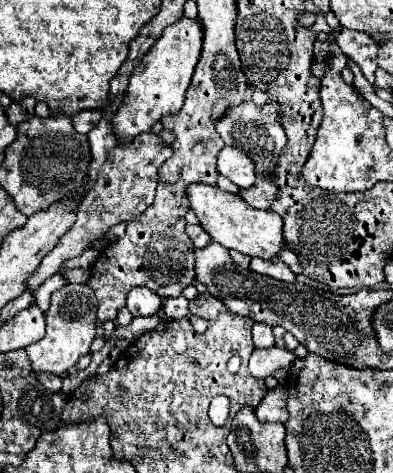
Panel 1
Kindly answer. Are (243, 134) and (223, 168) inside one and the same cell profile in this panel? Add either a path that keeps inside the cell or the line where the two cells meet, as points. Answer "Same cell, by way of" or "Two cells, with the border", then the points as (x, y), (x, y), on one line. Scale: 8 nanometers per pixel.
Two cells, with the border (225, 145), (232, 148), (239, 148), (242, 152), (244, 152), (244, 154), (247, 154), (250, 158), (252, 158), (253, 163), (255, 164), (257, 177)

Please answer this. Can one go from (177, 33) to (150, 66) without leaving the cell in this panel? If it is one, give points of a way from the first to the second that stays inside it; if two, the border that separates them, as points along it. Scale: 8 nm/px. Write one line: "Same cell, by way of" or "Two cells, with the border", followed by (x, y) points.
Same cell, by way of (168, 42)

